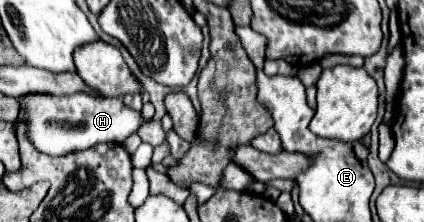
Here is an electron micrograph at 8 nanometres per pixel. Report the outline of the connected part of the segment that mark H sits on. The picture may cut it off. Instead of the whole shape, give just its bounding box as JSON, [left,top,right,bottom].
[16,92,144,156]

